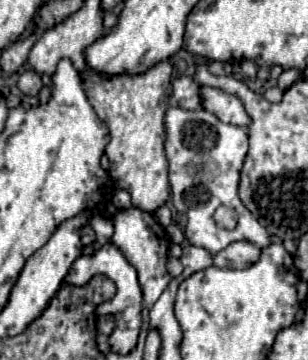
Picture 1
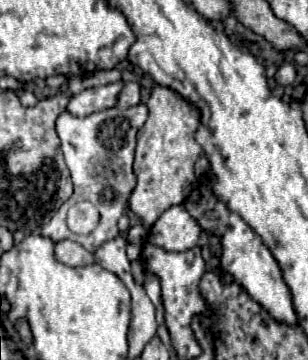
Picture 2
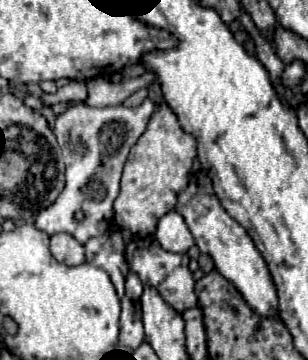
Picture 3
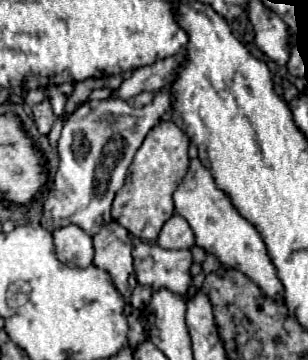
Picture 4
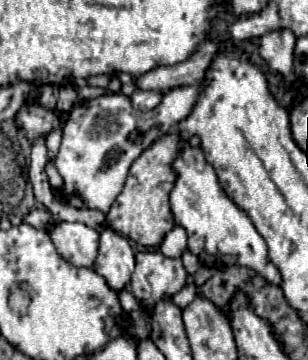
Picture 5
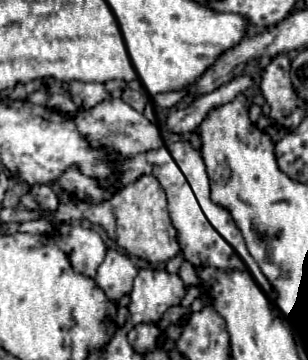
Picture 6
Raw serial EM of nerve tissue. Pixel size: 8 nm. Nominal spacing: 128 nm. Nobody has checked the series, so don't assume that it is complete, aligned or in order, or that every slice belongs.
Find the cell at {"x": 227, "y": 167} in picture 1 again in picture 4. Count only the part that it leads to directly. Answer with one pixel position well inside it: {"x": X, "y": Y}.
{"x": 97, "y": 146}

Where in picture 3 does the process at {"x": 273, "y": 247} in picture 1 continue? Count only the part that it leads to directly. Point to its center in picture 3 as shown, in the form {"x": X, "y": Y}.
{"x": 67, "y": 316}

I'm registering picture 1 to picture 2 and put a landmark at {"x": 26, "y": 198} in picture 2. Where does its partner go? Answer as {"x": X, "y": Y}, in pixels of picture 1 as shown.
{"x": 281, "y": 198}

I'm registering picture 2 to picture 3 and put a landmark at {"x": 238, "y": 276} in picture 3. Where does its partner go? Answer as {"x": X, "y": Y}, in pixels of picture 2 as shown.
{"x": 245, "y": 271}

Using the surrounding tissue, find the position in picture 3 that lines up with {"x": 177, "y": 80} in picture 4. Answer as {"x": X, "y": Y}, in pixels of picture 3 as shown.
{"x": 178, "y": 83}

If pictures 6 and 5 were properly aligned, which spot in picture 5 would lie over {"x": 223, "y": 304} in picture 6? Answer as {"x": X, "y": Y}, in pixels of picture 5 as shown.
{"x": 218, "y": 295}

